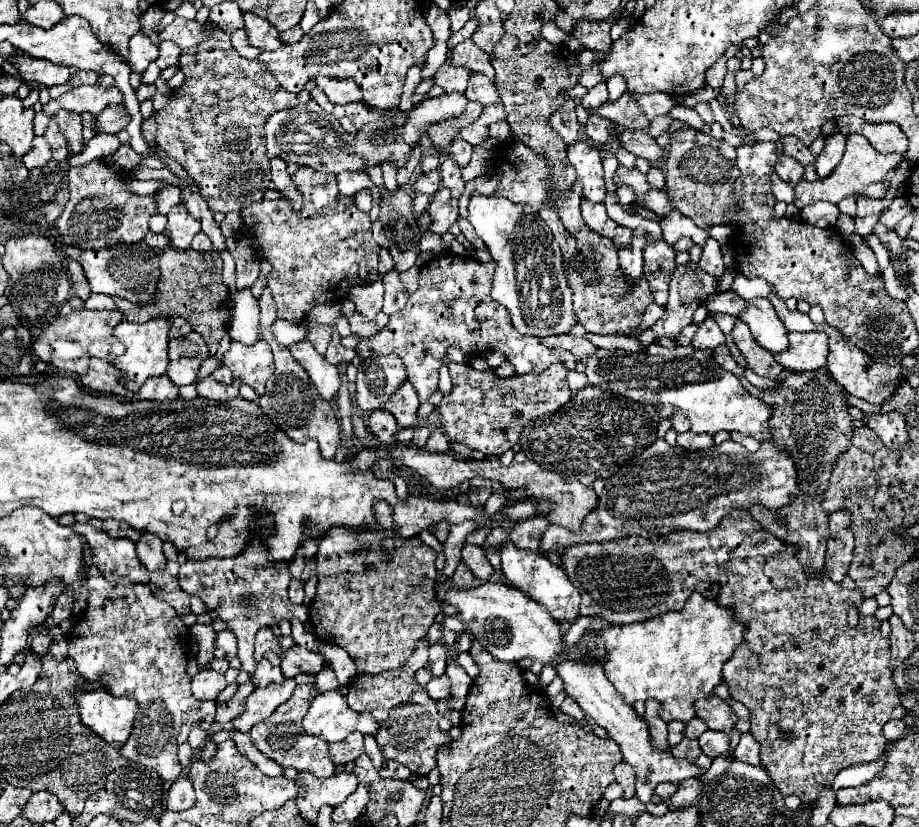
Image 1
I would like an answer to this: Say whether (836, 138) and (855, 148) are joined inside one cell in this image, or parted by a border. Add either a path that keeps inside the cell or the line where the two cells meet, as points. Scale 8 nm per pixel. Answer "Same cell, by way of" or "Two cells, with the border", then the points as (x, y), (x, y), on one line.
Two cells, with the border (819, 178), (826, 178), (826, 176), (832, 174), (834, 168), (840, 163), (845, 152), (847, 135)

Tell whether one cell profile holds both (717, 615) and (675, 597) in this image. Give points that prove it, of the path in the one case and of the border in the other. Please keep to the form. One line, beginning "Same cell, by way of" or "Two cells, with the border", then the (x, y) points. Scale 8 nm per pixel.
Two cells, with the border (665, 614), (683, 610), (690, 596), (694, 592), (699, 592), (703, 597), (712, 599), (714, 602), (730, 608), (736, 622)

